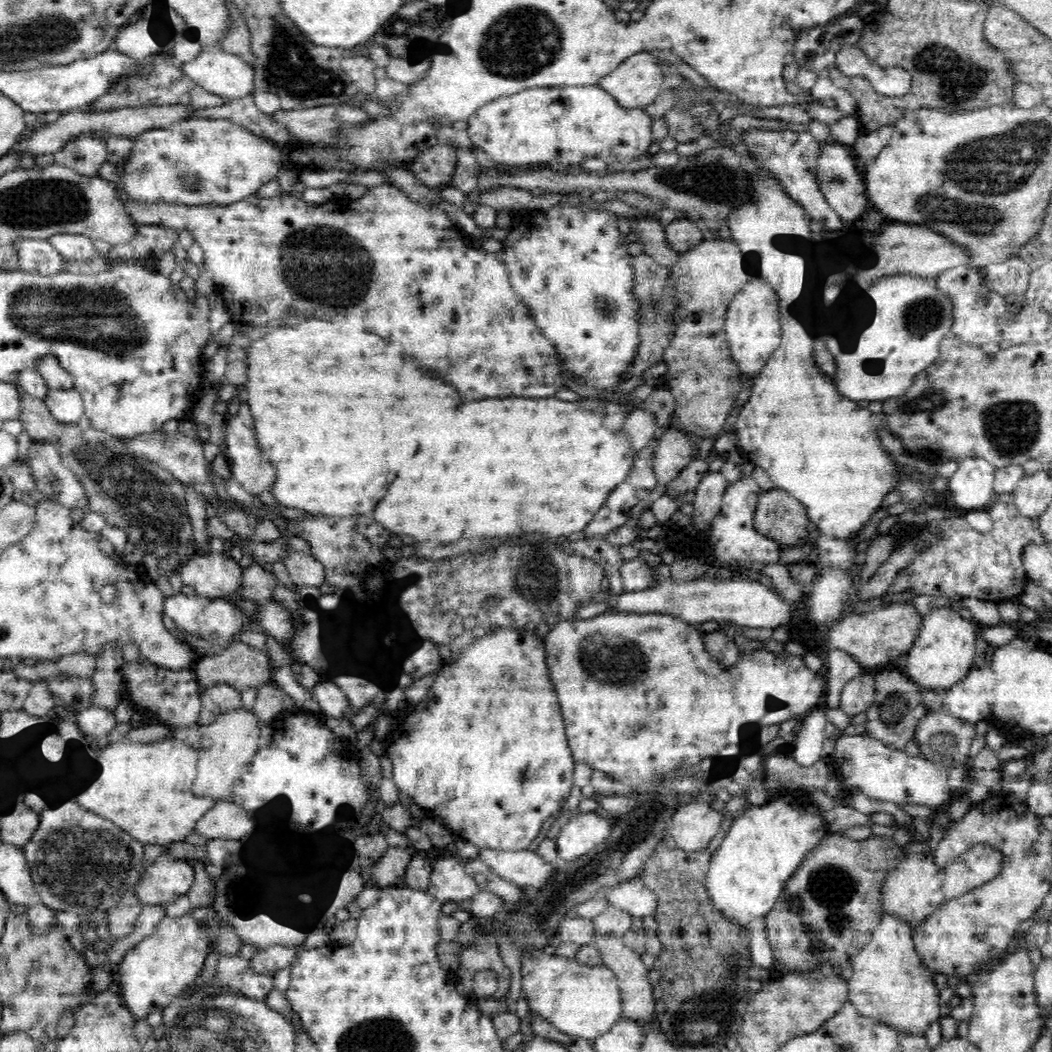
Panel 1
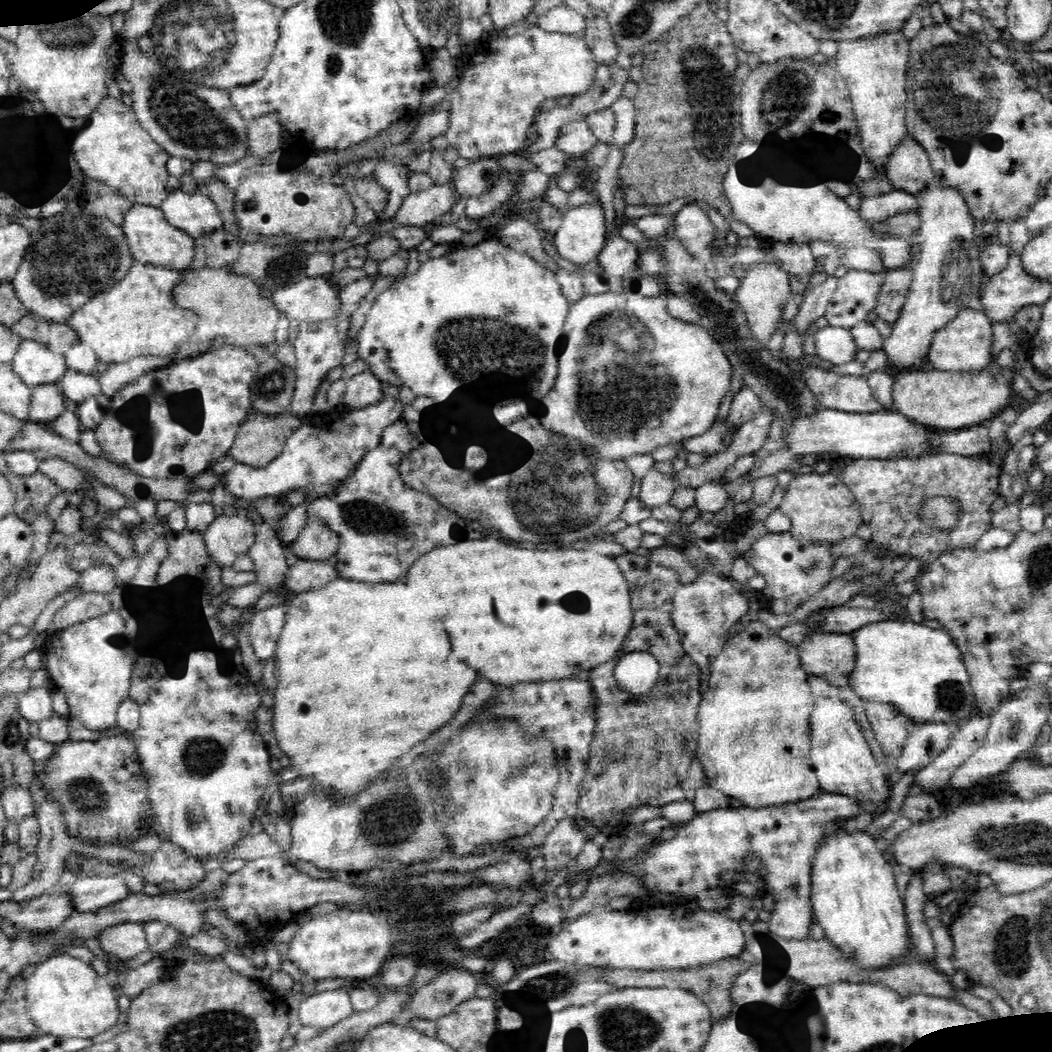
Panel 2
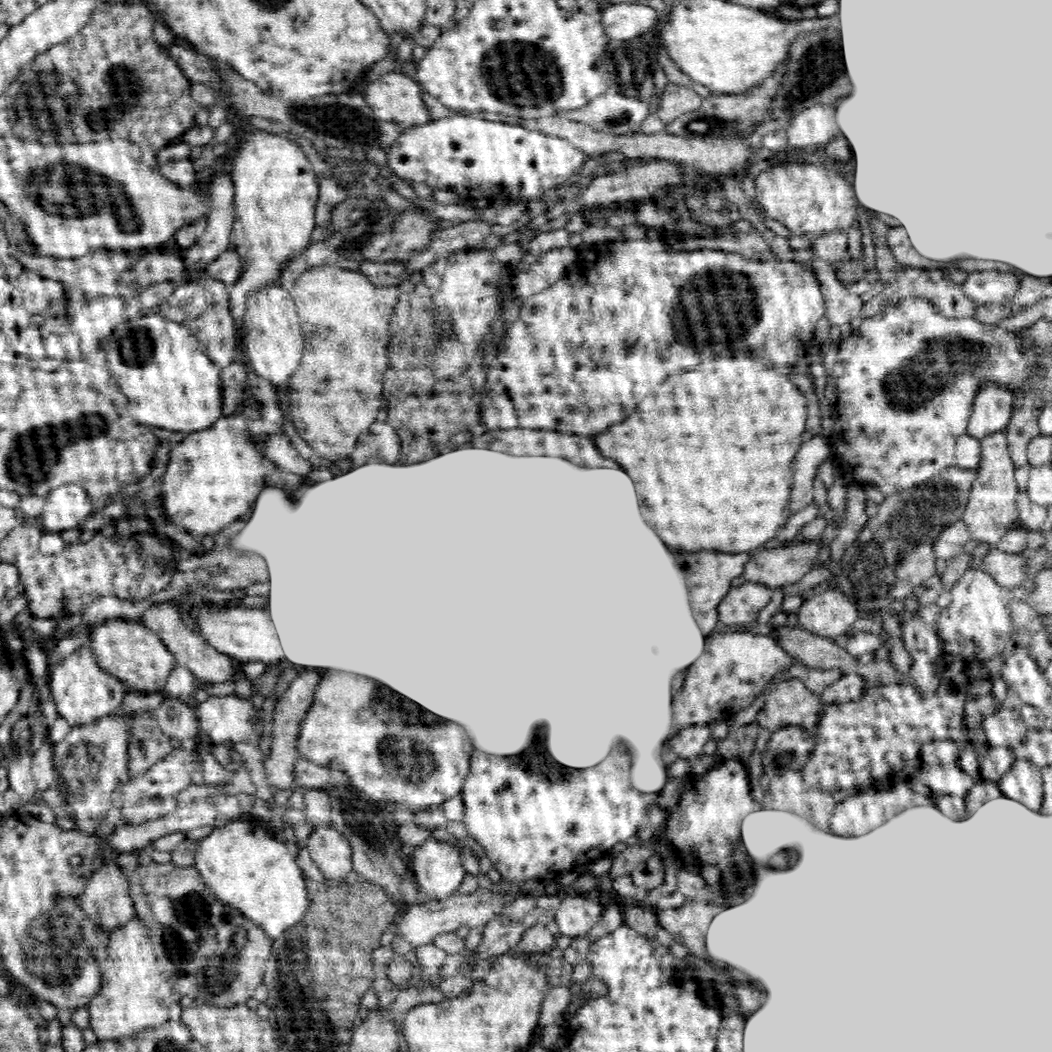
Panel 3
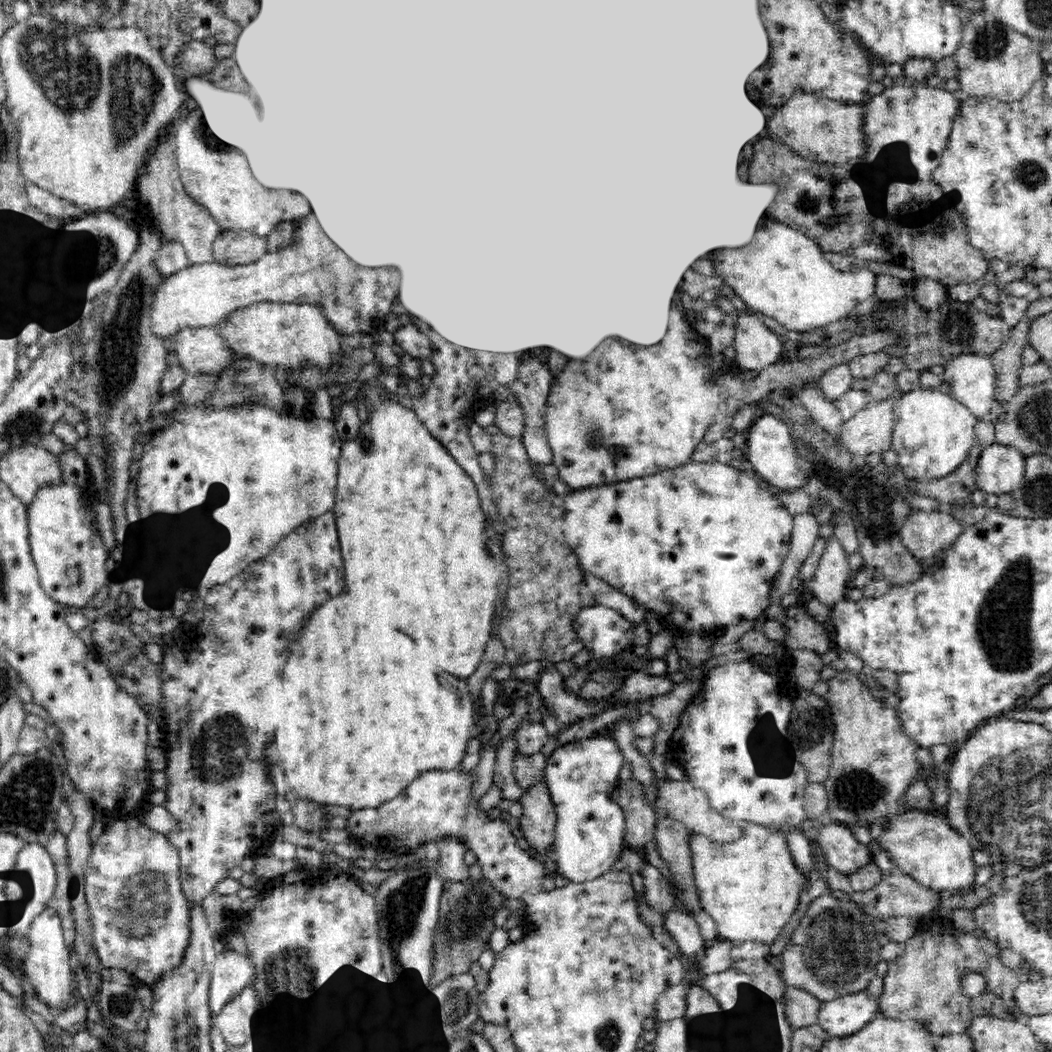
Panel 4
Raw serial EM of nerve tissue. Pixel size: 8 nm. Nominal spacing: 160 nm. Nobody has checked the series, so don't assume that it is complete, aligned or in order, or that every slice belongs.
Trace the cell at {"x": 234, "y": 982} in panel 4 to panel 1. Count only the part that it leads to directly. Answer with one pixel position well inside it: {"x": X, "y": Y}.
{"x": 77, "y": 248}

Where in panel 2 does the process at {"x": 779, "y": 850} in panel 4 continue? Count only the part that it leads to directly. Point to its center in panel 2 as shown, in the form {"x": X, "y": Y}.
{"x": 137, "y": 318}

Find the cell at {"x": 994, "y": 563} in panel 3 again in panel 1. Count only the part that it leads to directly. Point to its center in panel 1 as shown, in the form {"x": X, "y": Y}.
{"x": 14, "y": 521}

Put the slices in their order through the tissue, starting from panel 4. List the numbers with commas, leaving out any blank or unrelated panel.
4, 1, 3, 2

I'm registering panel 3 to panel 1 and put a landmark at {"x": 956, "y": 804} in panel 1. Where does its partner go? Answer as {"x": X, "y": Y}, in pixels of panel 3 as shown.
{"x": 71, "y": 829}

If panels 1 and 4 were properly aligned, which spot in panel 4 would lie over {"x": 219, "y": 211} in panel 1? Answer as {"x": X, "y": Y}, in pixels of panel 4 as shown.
{"x": 172, "y": 860}

